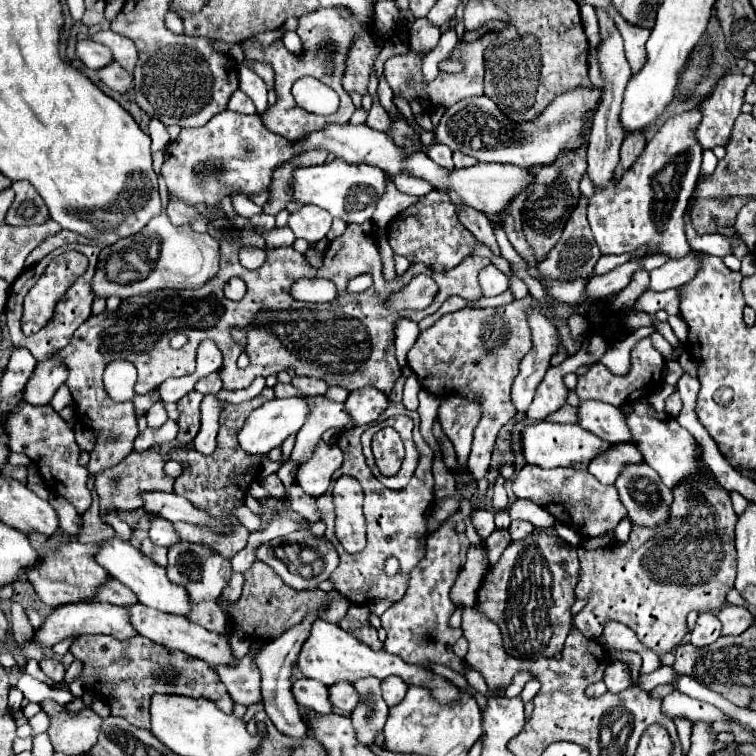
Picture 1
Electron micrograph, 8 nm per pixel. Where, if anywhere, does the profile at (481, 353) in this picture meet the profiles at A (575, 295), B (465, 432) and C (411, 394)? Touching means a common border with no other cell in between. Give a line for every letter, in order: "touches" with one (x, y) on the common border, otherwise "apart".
A: touches (565, 302)
B: touches (477, 423)
C: touches (417, 376)

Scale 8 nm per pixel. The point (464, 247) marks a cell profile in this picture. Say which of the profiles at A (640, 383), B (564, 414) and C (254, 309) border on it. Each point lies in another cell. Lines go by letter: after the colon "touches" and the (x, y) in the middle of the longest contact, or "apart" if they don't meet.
A: apart
B: apart
C: touches (431, 268)

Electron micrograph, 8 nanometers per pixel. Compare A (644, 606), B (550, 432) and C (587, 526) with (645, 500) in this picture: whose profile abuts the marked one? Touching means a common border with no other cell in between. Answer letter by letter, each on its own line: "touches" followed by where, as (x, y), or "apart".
A: touches (663, 521)
B: apart
C: touches (621, 499)

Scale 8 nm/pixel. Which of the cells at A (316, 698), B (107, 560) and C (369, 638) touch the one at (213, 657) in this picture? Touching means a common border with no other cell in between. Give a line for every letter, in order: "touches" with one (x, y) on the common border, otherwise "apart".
A: apart
B: touches (160, 610)
C: apart

